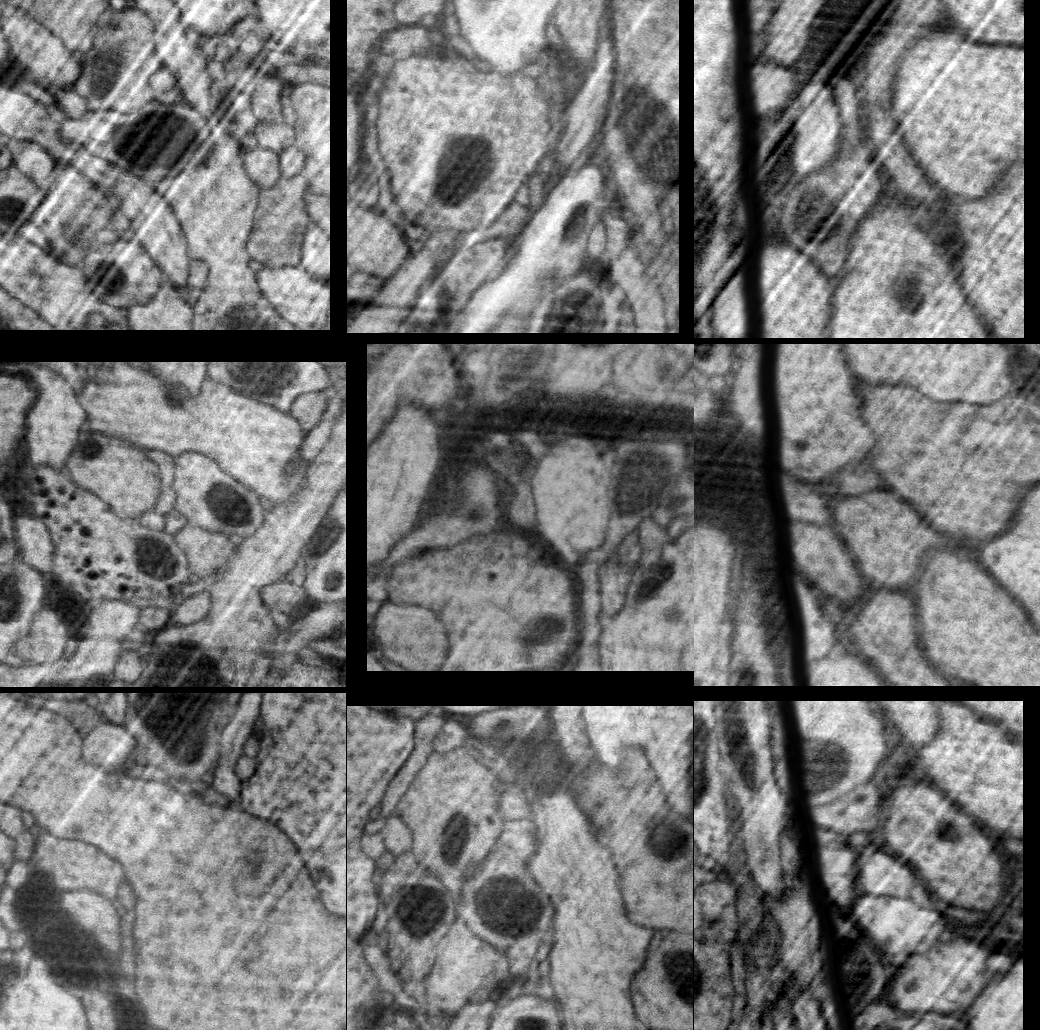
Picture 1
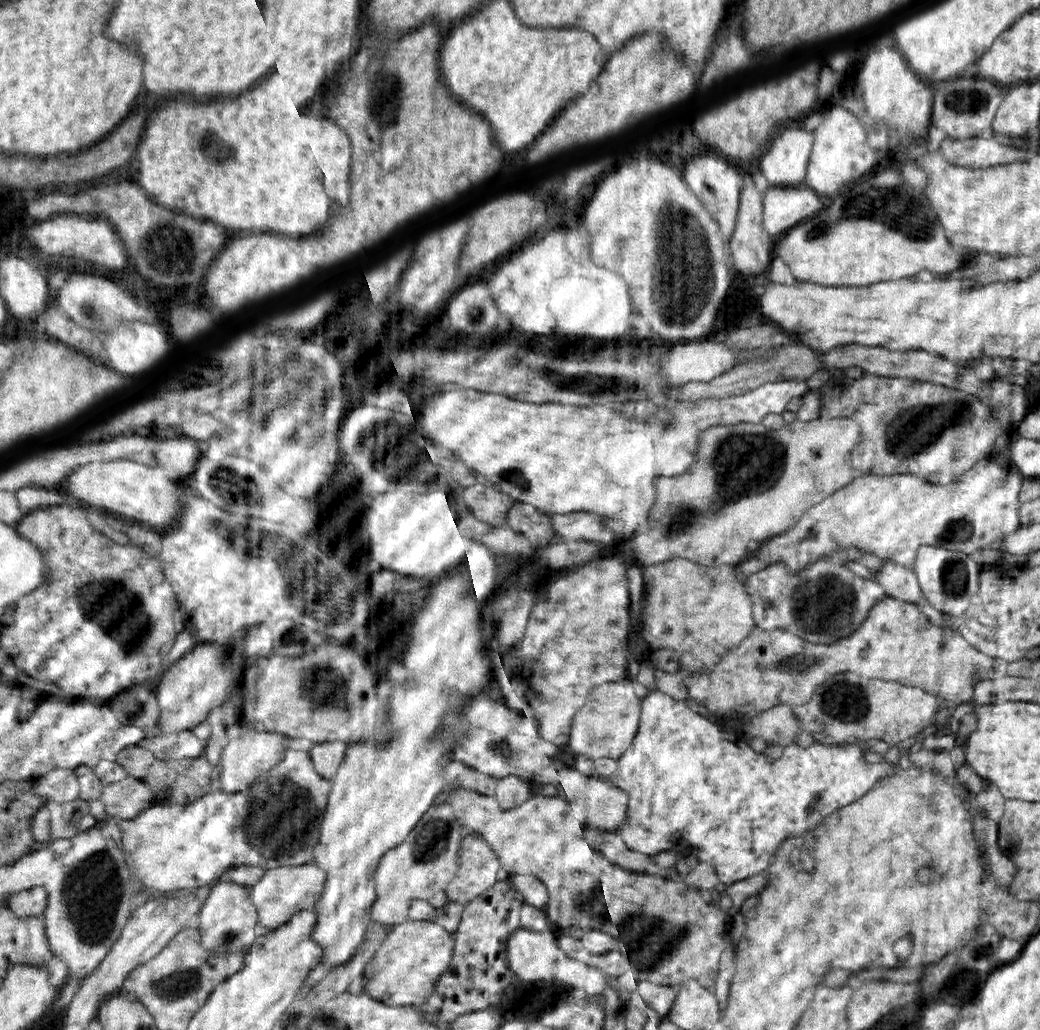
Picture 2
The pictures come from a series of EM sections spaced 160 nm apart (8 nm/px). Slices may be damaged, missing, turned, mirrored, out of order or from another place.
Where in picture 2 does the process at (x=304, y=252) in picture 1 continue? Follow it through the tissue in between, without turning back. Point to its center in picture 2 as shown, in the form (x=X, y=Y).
(x=183, y=745)

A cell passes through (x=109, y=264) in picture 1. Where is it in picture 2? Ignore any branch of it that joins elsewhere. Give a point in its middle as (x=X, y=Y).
(x=228, y=926)

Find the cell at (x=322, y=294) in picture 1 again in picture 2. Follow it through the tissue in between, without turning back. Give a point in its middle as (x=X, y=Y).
(x=243, y=761)

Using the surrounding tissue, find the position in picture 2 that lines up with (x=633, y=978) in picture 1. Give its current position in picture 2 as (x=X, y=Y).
(x=901, y=494)

